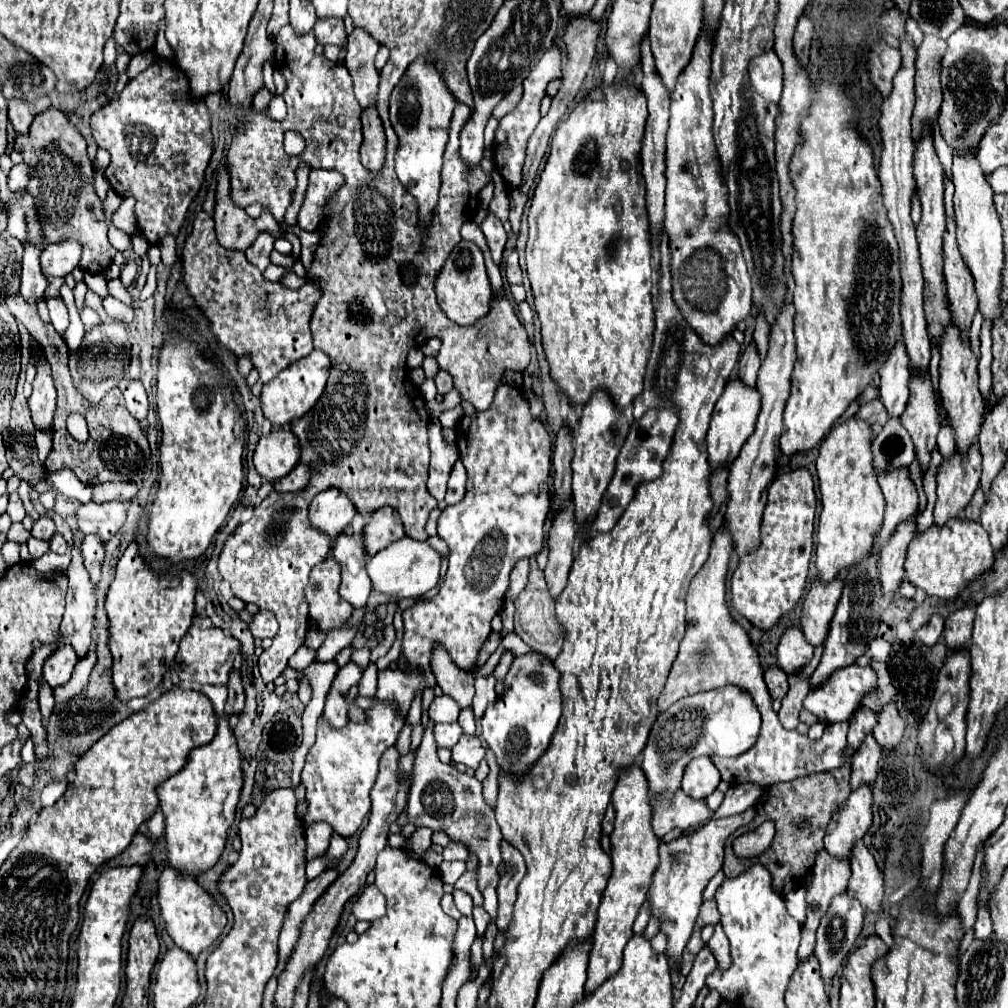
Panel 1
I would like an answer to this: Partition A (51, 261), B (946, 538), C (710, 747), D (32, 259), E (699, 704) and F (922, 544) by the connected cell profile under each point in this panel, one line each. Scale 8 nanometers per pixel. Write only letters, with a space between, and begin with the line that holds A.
A
B F
C E
D

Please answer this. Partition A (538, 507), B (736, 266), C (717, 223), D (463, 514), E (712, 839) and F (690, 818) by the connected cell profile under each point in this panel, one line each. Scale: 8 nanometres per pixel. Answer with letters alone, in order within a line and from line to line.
A D
B C
E
F

